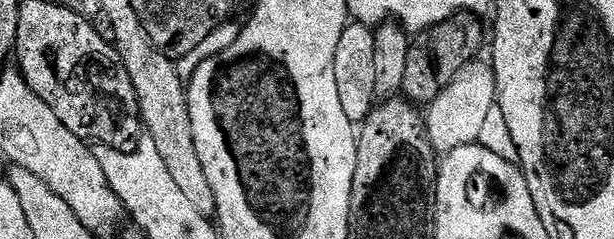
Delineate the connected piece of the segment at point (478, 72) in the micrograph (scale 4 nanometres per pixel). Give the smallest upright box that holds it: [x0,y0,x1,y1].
[424,59,497,155]

